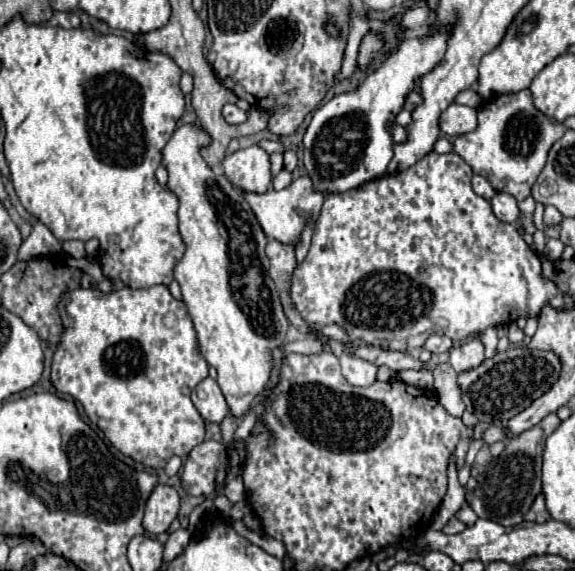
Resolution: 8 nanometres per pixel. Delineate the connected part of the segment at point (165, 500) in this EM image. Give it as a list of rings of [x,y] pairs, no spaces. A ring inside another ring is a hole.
[[[157,484],[145,504],[143,528],[151,534],[163,534],[179,514],[179,496],[171,486]]]

